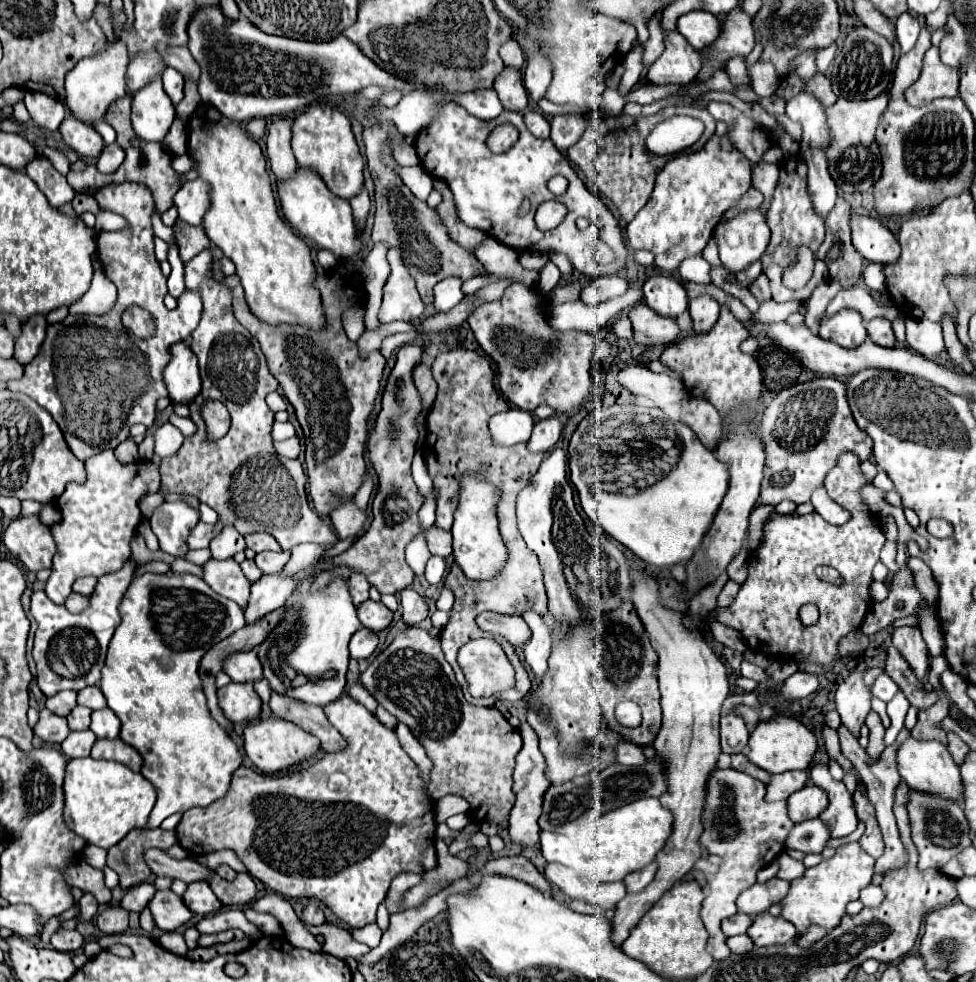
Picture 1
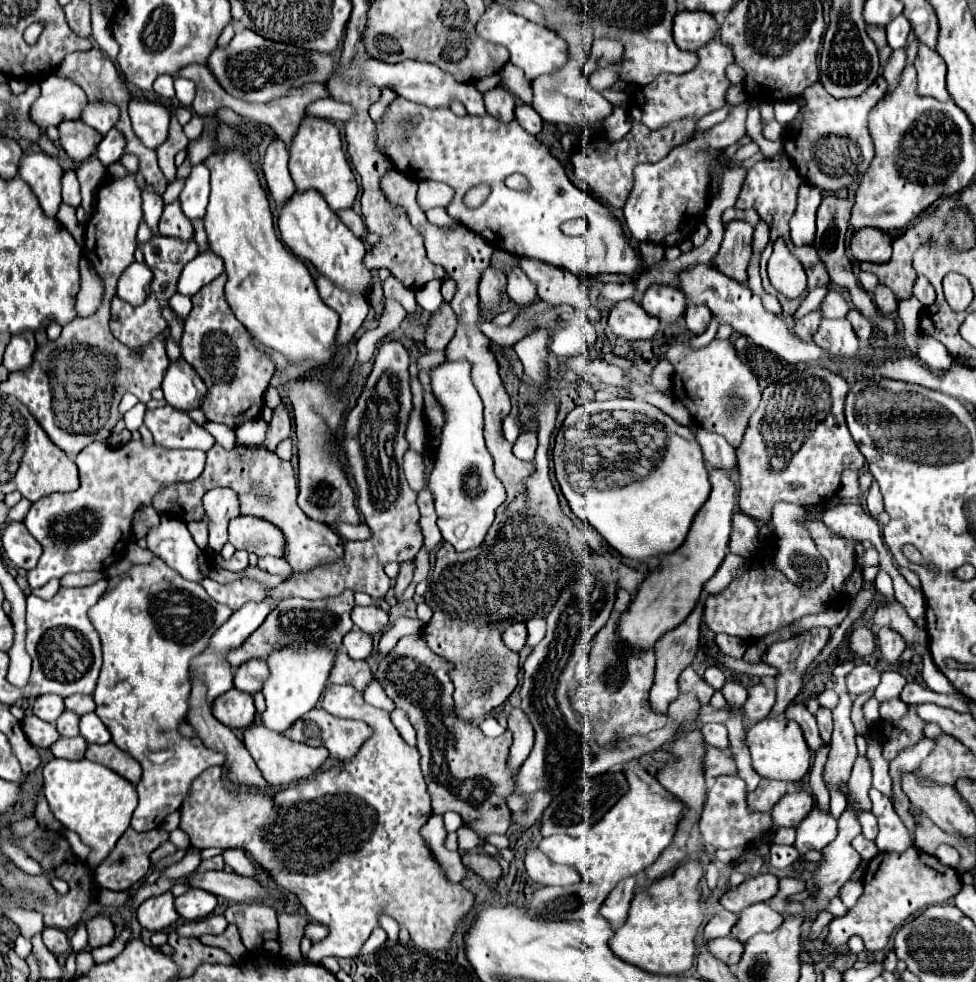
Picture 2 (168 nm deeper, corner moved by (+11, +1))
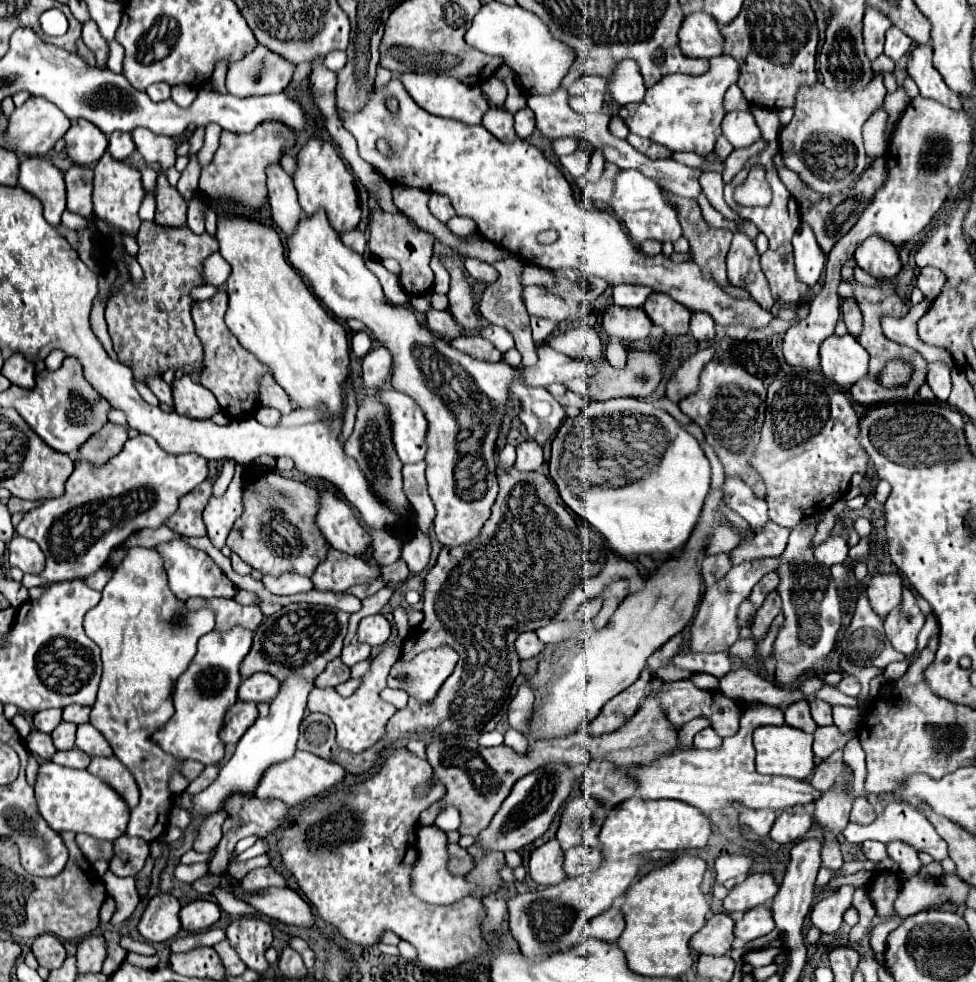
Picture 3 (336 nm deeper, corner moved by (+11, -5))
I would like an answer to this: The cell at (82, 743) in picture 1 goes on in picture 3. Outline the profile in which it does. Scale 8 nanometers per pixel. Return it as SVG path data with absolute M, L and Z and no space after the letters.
M72 748L72 750L64 750L64 752L56 752L52 762L66 766L66 768L86 768L90 764L90 756L78 748Z

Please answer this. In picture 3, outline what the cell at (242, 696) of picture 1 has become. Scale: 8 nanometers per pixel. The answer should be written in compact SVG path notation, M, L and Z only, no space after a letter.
M236 702L224 716L224 726L220 730L220 740L224 744L236 744L242 734L256 722L258 710L254 702Z

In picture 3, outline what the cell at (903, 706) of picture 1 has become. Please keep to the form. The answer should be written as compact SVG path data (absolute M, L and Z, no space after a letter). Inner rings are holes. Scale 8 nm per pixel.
M888 804L888 808L884 808L882 816L878 816L870 826L854 826L854 824L848 824L842 835L848 842L854 842L854 844L862 844L867 840L878 840L878 842L884 842L884 844L904 842L904 844L916 848L918 852L930 854L938 862L948 856L946 842L938 836L938 832L928 822L928 818L924 814L920 814L916 808L912 810L912 806L906 806L906 804ZM849 828L854 828L854 831L848 831Z

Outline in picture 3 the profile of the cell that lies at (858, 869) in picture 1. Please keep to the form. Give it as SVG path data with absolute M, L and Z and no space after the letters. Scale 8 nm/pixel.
M856 798L854 806L852 806L850 822L854 822L854 824L872 824L874 820L876 820L876 812L870 806L870 802L864 800L864 798Z

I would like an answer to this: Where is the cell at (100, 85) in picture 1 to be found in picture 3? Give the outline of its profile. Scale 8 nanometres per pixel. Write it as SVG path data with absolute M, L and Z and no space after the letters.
M32 96L28 98L28 102L24 102L20 108L12 112L4 136L8 140L8 148L20 152L22 156L46 156L54 148L54 144L66 134L68 128L70 120L64 116L64 112L58 110L58 106L54 106L46 98Z

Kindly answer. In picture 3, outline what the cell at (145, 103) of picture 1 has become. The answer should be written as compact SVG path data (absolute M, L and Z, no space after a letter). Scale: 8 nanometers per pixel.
M136 128L132 132L136 150L148 164L160 164L160 172L166 172L176 162L176 142L168 136L152 134L146 128Z

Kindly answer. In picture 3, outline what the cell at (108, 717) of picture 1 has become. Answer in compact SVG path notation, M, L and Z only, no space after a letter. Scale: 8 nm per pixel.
M80 724L76 732L76 748L84 750L90 758L94 756L112 756L110 744L104 740L104 736L92 726L92 724Z

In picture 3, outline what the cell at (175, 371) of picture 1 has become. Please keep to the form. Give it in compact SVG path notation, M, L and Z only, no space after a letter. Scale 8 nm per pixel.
M182 376L172 384L174 394L174 408L178 414L194 418L194 420L208 420L220 412L220 406L214 394L208 392L194 376Z

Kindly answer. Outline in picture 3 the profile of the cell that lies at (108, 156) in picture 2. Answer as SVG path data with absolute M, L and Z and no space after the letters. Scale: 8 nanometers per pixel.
M116 132L116 134L110 134L108 140L110 140L108 152L110 152L116 160L126 160L126 158L130 158L130 156L136 152L136 146L134 146L130 134Z

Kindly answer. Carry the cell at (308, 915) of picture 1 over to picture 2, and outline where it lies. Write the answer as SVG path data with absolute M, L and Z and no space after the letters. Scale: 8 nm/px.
M294 912L294 914L280 914L278 916L278 922L280 922L280 954L286 958L286 960L302 960L302 954L300 954L300 940L304 936L304 928L308 926L308 920Z

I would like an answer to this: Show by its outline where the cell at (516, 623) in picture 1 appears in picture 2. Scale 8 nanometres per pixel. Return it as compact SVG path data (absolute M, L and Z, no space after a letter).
M522 622L510 624L510 626L504 630L502 640L504 640L504 644L506 644L510 650L518 652L518 650L524 646L524 642L526 642L526 626L524 626Z

